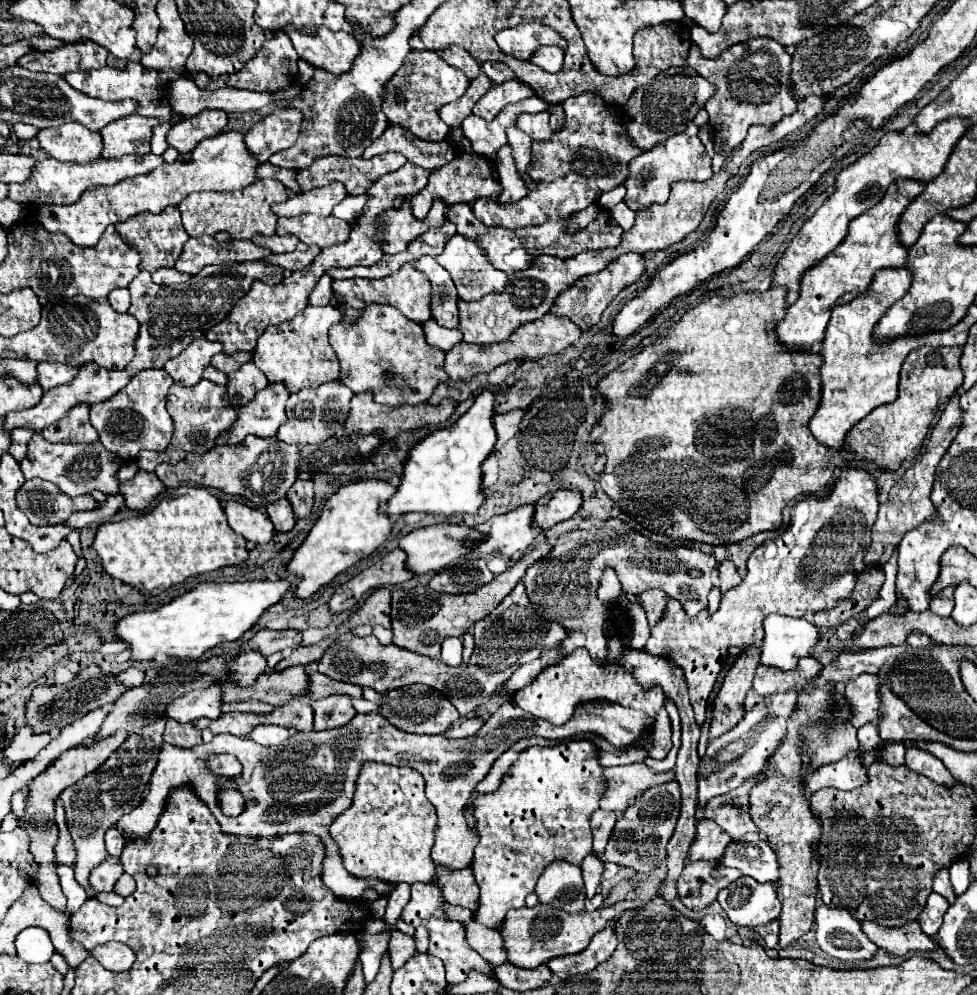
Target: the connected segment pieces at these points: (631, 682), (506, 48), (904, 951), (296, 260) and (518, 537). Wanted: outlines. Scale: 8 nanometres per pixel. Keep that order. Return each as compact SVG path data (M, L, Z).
M576 649L572 655L564 657L560 663L546 667L534 683L530 683L524 689L518 689L512 697L512 701L522 707L524 711L532 713L534 717L540 717L544 721L562 725L570 715L574 715L574 709L582 701L592 699L604 699L612 703L620 703L624 707L632 707L638 711L644 711L646 715L654 718L664 707L666 695L660 687L652 687L646 691L628 671L622 671L620 663L598 663L590 657L586 649Z
M526 23L512 29L504 29L496 33L496 43L502 53L510 57L530 57L540 45L558 45L560 49L566 49L566 43L558 37L558 33L538 23Z
M918 921L908 923L906 927L878 927L876 923L862 923L862 931L866 937L876 943L880 949L892 955L908 955L910 951L934 951L938 949L938 941L926 935Z
M300 243L292 253L280 253L280 255L272 253L262 261L270 263L274 267L280 267L284 271L298 271L302 267L308 267L318 253L320 253L318 247L306 247L304 243Z
M522 505L510 513L496 515L486 523L478 525L478 531L484 535L484 541L474 545L472 551L480 553L500 553L514 555L518 551L526 551L532 541L540 535L538 529L532 529L532 513L534 505Z

